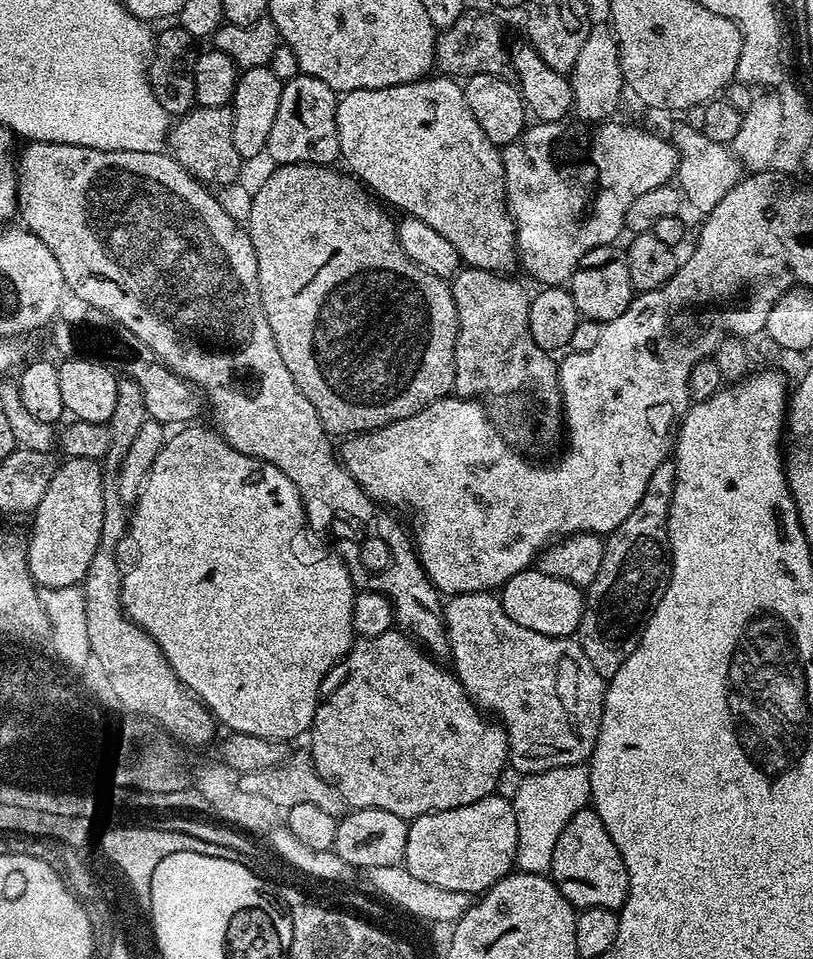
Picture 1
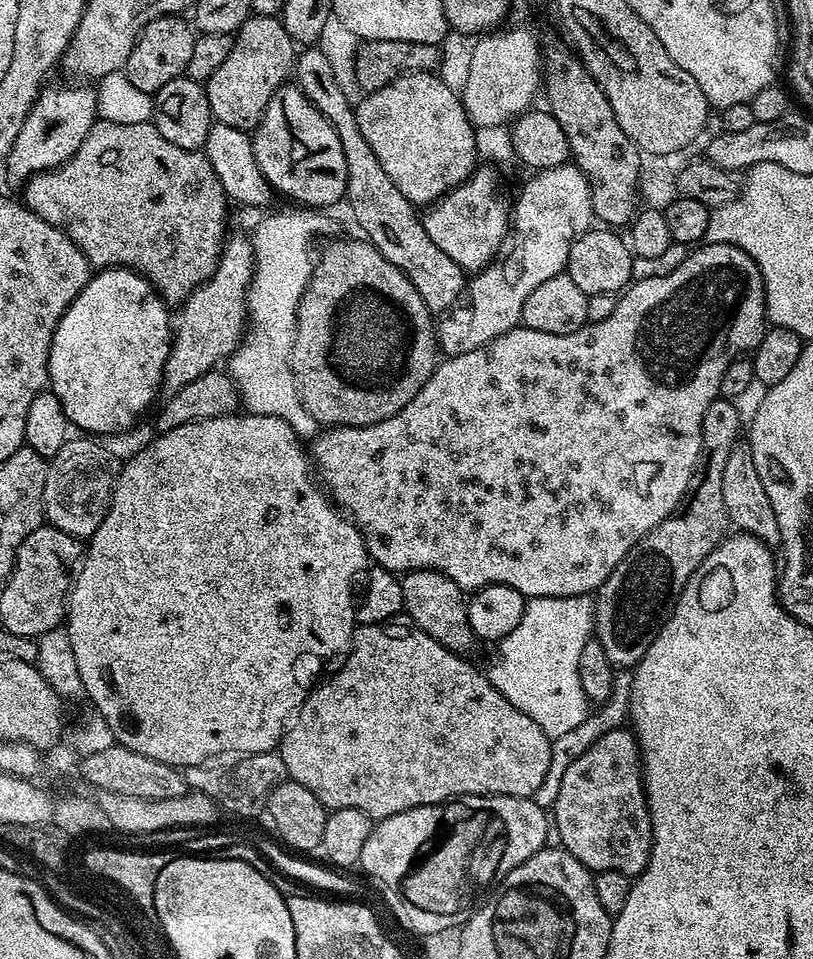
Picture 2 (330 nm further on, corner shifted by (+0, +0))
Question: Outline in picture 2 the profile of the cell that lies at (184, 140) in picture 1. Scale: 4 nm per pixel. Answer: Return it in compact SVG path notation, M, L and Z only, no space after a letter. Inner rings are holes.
M97 119L82 146L66 163L32 176L22 191L23 203L31 212L50 222L50 226L62 228L93 269L130 268L140 273L169 306L183 305L195 288L212 277L229 231L230 201L208 157L203 151L182 150L182 146L166 142L150 122L119 124Z

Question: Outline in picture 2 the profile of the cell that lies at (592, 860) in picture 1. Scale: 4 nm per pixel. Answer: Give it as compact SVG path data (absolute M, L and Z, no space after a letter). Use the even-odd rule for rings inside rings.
M612 728L602 733L577 760L565 766L560 785L556 788L556 801L550 807L550 816L558 822L560 844L564 851L578 858L578 862L585 864L593 873L618 870L635 878L648 865L652 849L652 815L648 809L648 795L644 792L640 745L635 735L624 728Z

